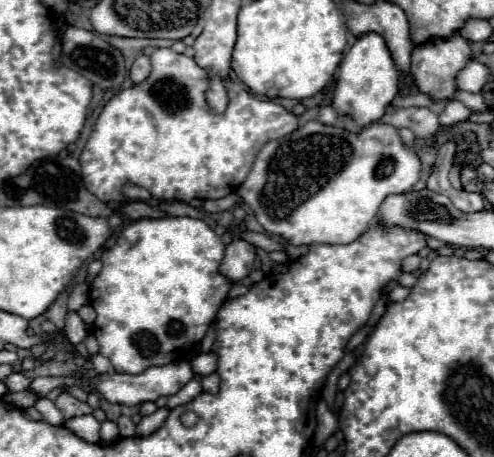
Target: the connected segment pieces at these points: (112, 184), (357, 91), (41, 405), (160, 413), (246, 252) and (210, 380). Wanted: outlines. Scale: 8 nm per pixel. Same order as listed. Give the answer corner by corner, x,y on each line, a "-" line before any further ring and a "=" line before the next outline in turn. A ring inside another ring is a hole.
158,48
150,54
152,72
146,82
134,86
134,90
124,90
122,98
112,98
96,126
94,132
80,156
82,164
82,180
86,188
98,196
102,202
122,202
120,188
126,182
138,184
146,188
156,200
182,200
190,202
194,198
210,198
218,200
236,192
236,188
244,182
250,166
258,154
258,150
270,142
278,140
298,128
298,118
284,110
280,104
270,100
256,100
240,82
228,80
228,108
224,114
214,116
204,100
208,74
200,68
192,58
184,54
174,54
168,48
=
370,32
356,40
356,44
344,54
344,60
338,70
338,82
332,98
332,106
340,118
340,126
348,132
360,132
362,128
378,122
390,102
398,94
398,70
392,62
392,56
384,40
=
40,398
40,400
34,404
34,408
42,414
42,420
44,420
46,424
50,424
50,426
62,426
62,424
64,424
64,416
62,416
62,412
54,406
54,402
50,402
50,400
46,400
46,398
=
158,408
154,414
144,416
144,418
140,420
138,428
136,428
136,434
138,434
138,436
150,436
152,432
156,432
156,430
164,424
168,412
170,412
168,408
=
234,240
226,246
226,254
222,260
222,274
232,282
240,282
246,278
254,266
256,248
246,240
=
210,374
210,376
200,378
200,384
202,384
204,392
210,392
210,394
218,394
218,390
220,390
220,378
218,378
218,374

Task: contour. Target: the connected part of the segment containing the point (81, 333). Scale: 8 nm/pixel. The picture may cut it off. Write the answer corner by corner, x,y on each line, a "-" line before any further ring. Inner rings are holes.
70,312
70,314
68,314
66,326
64,326
64,334
66,334
66,338
70,340
70,344
74,344
74,346
86,340
86,336
88,336
86,326
84,326
84,322
80,320
80,316
78,316
76,312

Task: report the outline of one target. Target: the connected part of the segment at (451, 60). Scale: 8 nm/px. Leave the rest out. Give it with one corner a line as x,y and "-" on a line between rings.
454,32
448,38
430,38
430,40
414,46
410,72
412,72
420,92
428,92
434,98
448,98
456,90
456,86
454,86
456,72
468,64
470,56
472,56
472,50
468,46
468,42
458,32

